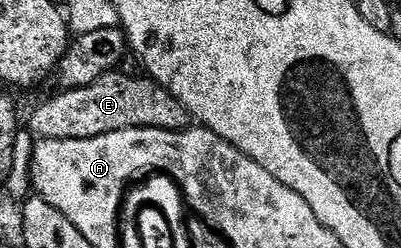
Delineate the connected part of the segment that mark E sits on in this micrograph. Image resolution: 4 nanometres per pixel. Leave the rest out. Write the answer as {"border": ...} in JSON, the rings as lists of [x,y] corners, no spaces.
{"border":[[[114,72],[103,76],[99,80],[95,80],[95,84],[91,84],[87,88],[79,88],[78,90],[63,90],[54,93],[54,98],[49,98],[33,115],[29,118],[27,123],[27,129],[37,140],[51,141],[51,140],[87,140],[88,138],[94,138],[95,136],[103,136],[107,132],[119,132],[120,130],[126,130],[127,128],[159,128],[160,130],[183,130],[190,125],[191,115],[189,109],[180,102],[174,94],[164,90],[163,87],[157,85],[152,78],[148,76],[140,76],[141,78],[132,78],[129,74],[121,74],[122,72]]]}

